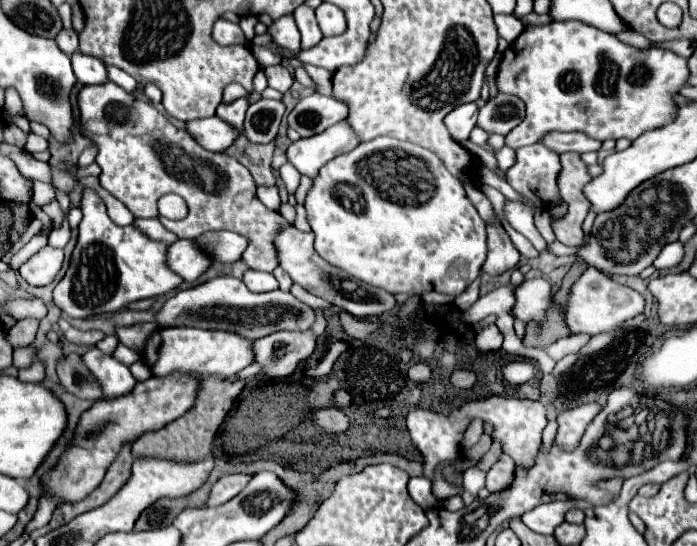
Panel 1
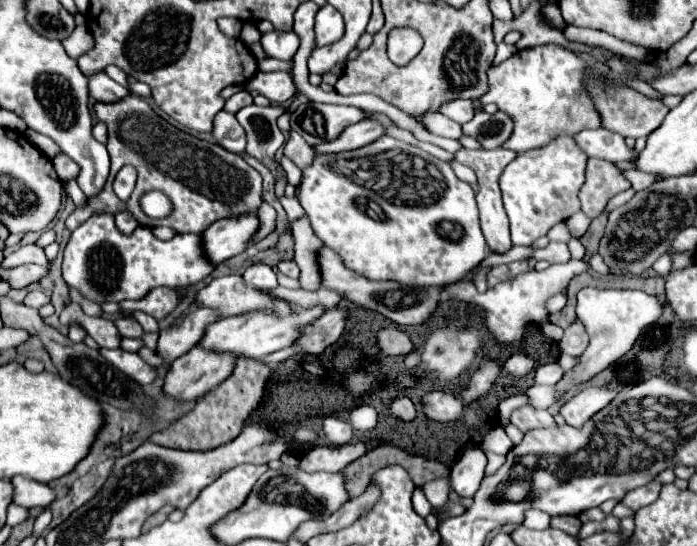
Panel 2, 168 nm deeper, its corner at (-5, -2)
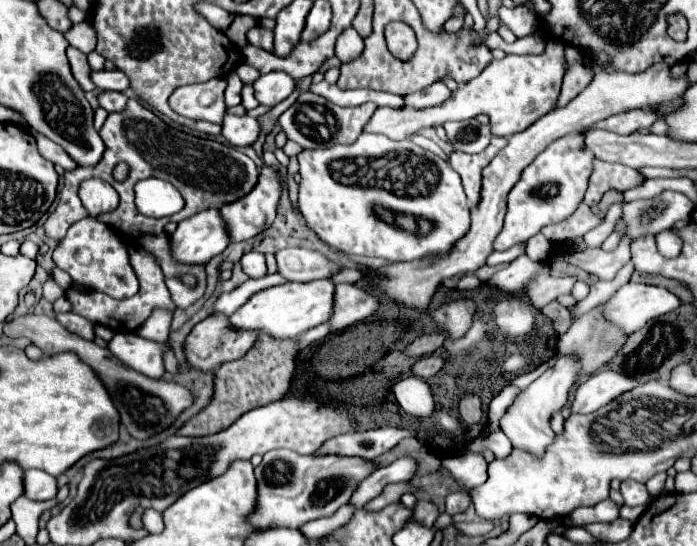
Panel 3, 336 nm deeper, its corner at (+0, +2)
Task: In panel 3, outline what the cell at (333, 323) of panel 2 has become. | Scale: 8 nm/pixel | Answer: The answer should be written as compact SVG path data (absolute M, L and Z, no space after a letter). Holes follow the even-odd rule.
M338 284L336 286L336 304L330 318L332 332L344 330L358 324L360 320L372 316L380 308L380 296L360 288L358 284Z

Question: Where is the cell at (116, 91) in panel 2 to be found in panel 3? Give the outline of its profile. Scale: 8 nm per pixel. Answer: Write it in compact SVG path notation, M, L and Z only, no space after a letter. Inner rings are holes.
M104 92L98 96L100 106L106 108L108 112L124 112L128 98L122 92Z

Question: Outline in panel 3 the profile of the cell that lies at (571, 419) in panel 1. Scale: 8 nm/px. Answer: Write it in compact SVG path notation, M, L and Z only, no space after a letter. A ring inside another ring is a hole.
M604 370L598 374L592 374L586 382L582 382L576 390L576 398L572 402L572 412L578 414L590 414L596 412L598 408L610 404L624 392L632 390L638 386L638 380L614 372L614 370Z

